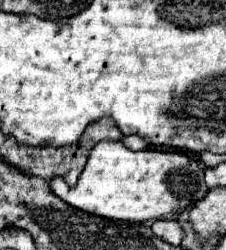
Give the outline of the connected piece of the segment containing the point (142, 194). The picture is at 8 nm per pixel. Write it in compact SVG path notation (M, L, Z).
M101 141L95 145L81 173L81 185L67 187L61 177L55 177L49 185L57 197L85 213L131 223L145 223L167 213L185 211L209 191L203 179L203 165L193 157L179 151L131 151L121 141Z

